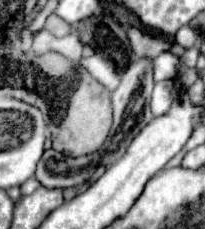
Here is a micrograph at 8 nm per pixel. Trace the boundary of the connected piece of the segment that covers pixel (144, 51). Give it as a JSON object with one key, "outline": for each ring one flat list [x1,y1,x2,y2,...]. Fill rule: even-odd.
{"outline":[[128,28,128,38,132,44,132,50,136,54,136,58,148,58,148,60,156,60,156,56,160,56,162,52,170,50,170,44,158,38,150,38,148,34,144,34,138,28]]}

